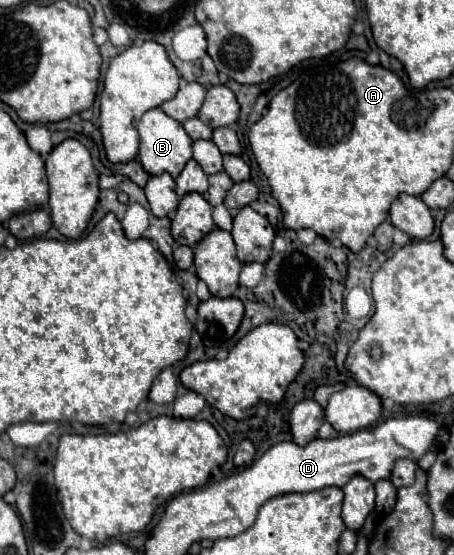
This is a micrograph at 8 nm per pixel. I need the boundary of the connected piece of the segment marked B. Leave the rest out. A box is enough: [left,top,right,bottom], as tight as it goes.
[139,108,193,178]

